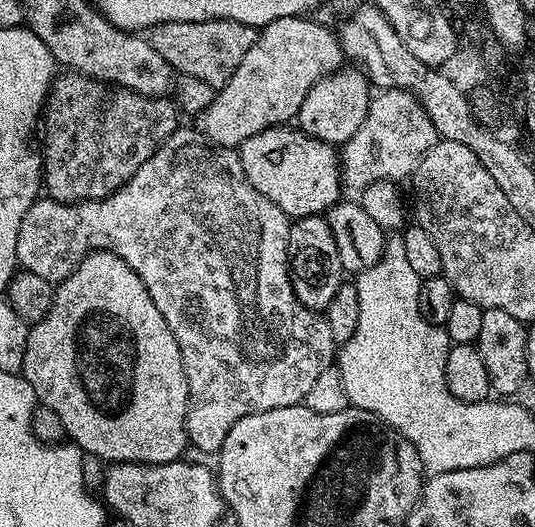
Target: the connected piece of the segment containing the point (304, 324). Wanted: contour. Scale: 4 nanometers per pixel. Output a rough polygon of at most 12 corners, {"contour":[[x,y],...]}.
{"contour":[[179,128],[115,194],[42,196],[18,264],[110,250],[186,362],[186,436],[297,406],[335,365],[291,219]]}

